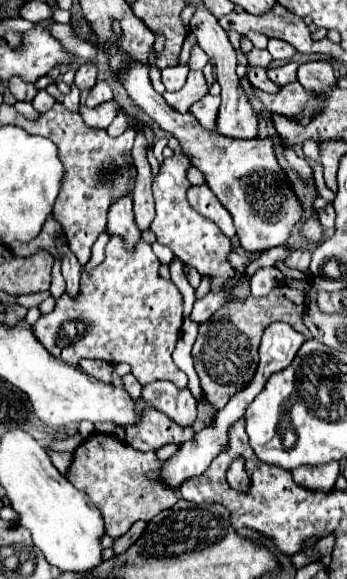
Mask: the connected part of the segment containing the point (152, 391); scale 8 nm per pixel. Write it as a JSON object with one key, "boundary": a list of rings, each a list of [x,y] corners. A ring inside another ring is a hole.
{"boundary":[[[155,381],[143,387],[143,395],[147,395],[147,401],[155,409],[181,427],[189,427],[197,419],[197,401],[189,389],[177,389],[169,381]]]}

